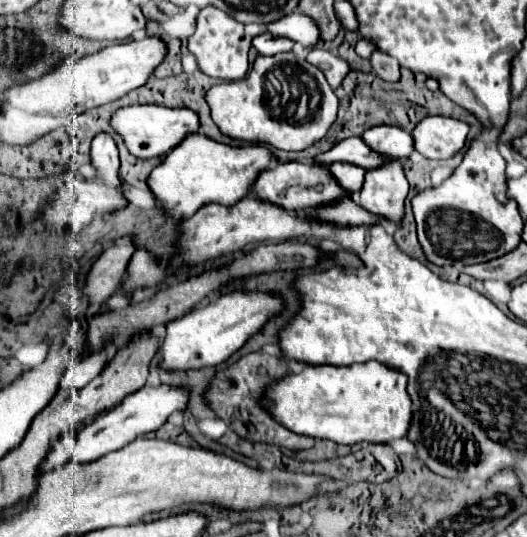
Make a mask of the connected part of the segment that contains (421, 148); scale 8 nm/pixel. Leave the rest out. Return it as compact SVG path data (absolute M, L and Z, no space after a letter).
M429 116L415 126L413 142L415 150L425 158L451 158L463 148L467 134L469 126L461 120Z

